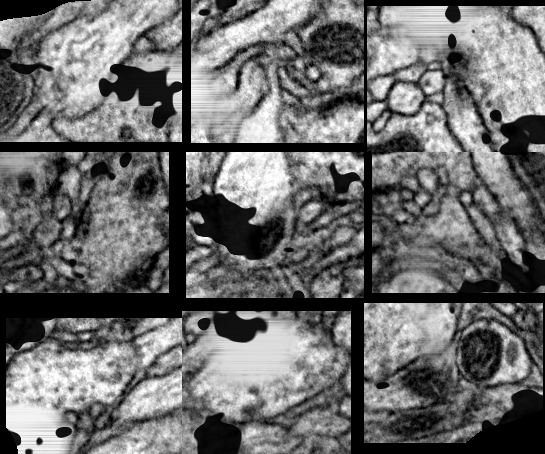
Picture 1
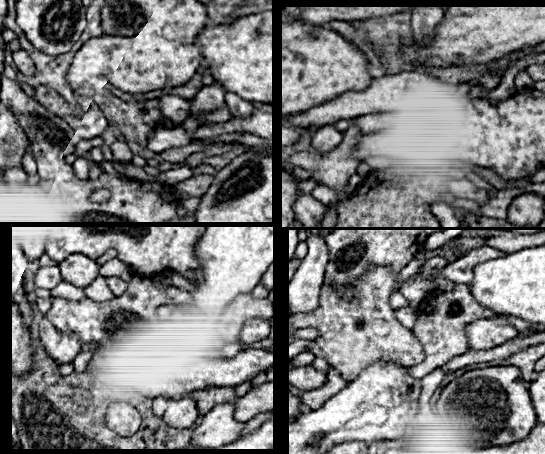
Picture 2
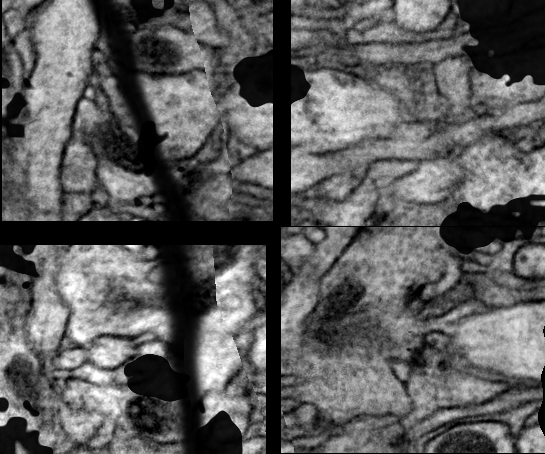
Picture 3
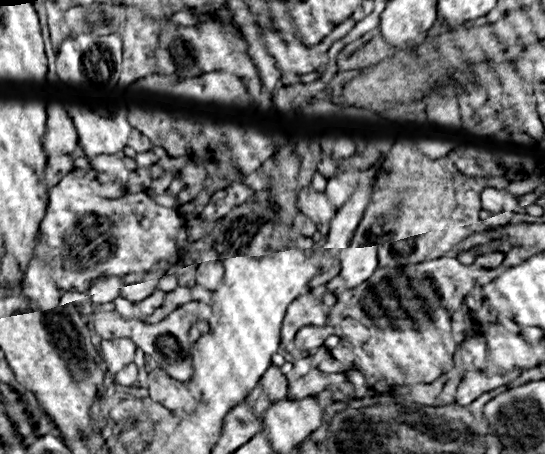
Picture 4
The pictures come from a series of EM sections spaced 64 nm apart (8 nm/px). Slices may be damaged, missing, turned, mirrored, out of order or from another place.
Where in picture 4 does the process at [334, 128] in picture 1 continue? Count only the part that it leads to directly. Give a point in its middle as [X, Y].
[83, 238]

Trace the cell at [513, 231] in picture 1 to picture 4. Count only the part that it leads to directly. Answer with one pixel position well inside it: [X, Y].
[60, 138]

